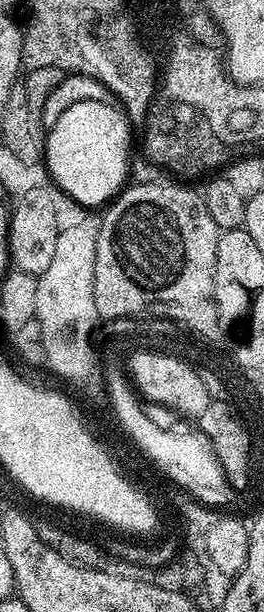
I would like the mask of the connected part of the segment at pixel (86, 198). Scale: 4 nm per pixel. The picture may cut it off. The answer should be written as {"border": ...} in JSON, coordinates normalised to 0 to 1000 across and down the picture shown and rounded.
{"border":[[[288,167],[170,217],[167,268],[186,292],[299,335],[428,328],[466,312],[500,268],[492,214],[500,204],[458,175],[394,167]]]}

